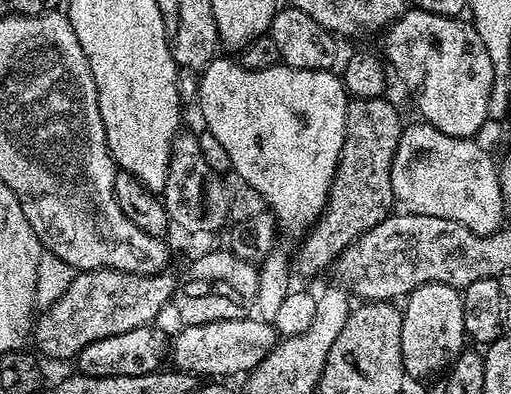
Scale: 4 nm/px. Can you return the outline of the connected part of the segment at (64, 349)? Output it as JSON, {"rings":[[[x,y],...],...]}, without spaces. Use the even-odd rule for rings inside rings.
{"rings":[[[96,269],[95,271],[79,271],[75,274],[74,280],[68,285],[64,293],[57,301],[47,306],[45,310],[37,316],[36,322],[32,327],[32,339],[33,342],[38,342],[38,347],[47,355],[50,359],[68,359],[68,361],[73,360],[75,356],[81,352],[86,345],[91,345],[92,341],[99,341],[100,338],[113,337],[118,335],[118,333],[125,333],[125,331],[130,331],[130,329],[140,328],[140,326],[150,325],[152,322],[156,321],[156,317],[159,315],[160,311],[171,302],[174,294],[174,288],[176,286],[176,279],[170,276],[169,272],[158,272],[154,275],[146,274],[134,274],[134,273],[124,273],[122,270],[116,269]]]}

